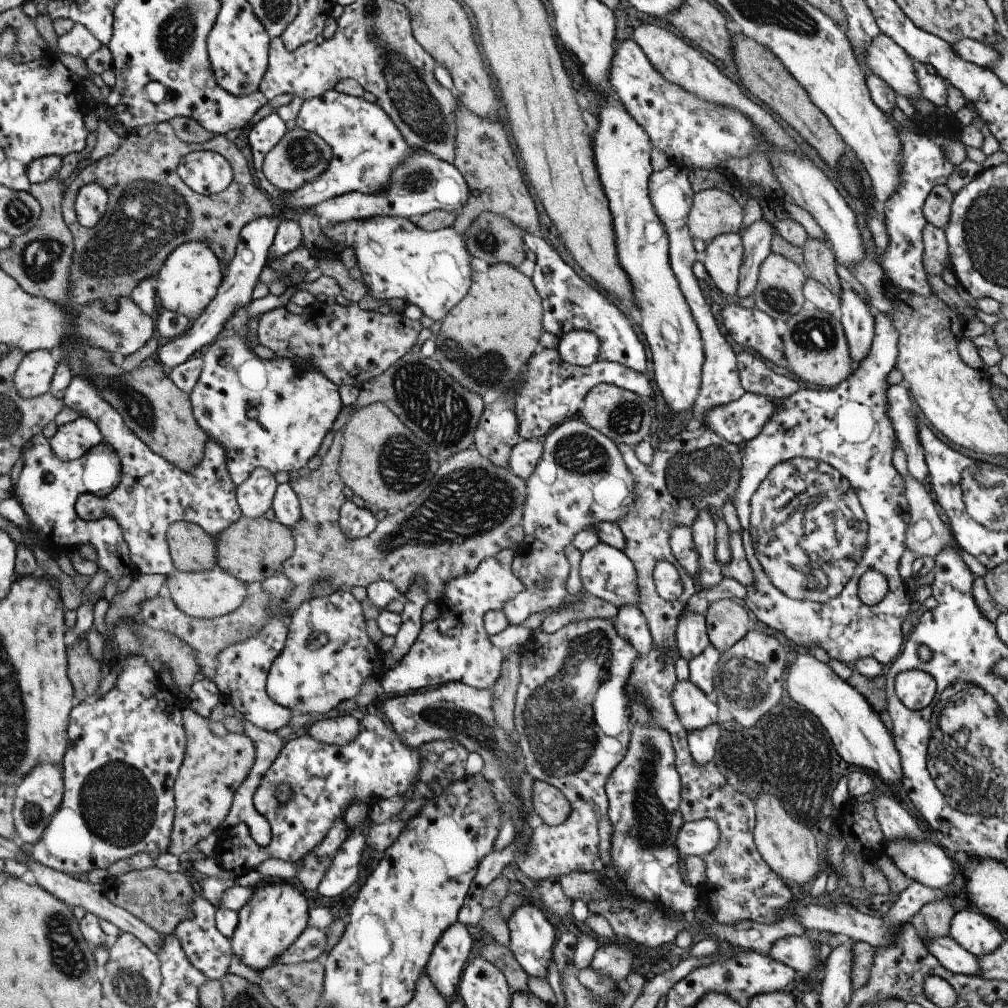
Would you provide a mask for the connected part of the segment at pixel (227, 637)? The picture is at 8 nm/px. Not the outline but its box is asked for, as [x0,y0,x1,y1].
[136,585,273,680]

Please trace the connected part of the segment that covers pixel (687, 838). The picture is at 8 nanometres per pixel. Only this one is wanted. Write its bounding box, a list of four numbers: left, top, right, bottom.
[674,818,719,857]

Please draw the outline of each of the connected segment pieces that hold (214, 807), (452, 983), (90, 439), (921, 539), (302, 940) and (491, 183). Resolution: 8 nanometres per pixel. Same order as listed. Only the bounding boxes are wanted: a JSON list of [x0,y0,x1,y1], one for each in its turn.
[[165,705,255,855],[425,921,474,1001],[48,416,103,462],[903,473,957,557],[274,927,328,965],[451,102,540,235]]

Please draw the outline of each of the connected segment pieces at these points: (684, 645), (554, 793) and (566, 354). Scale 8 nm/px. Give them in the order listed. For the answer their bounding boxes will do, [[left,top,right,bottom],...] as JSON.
[[675,611,711,658],[531,779,571,826],[559,329,601,366]]

